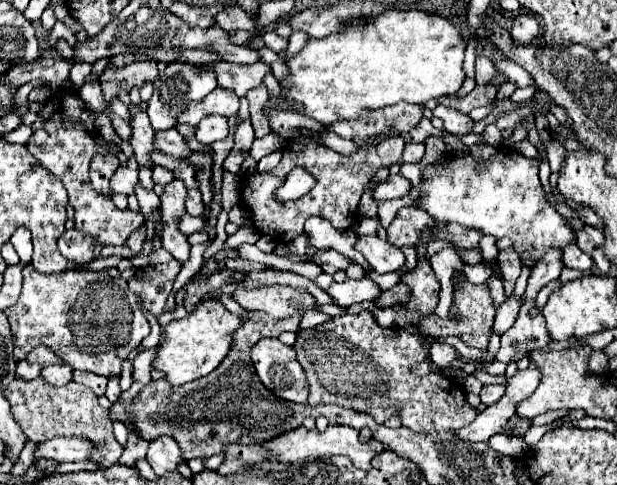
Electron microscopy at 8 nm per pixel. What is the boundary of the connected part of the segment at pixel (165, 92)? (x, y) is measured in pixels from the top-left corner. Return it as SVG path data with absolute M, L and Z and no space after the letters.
M171 63L159 75L159 79L155 79L153 85L155 85L155 91L153 91L153 97L149 99L147 115L151 119L151 127L155 131L163 131L163 129L175 127L177 115L185 111L189 101L199 101L199 99L203 99L203 91L215 89L215 77L213 77L213 73L207 73L207 69L203 69L203 67L199 71L199 67L193 67L193 63Z

